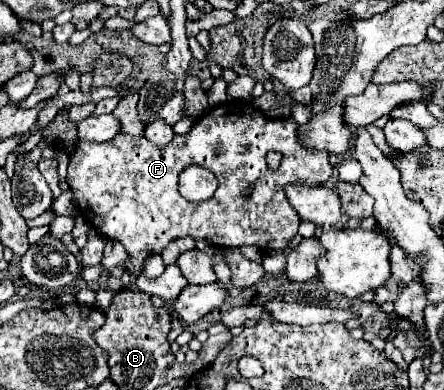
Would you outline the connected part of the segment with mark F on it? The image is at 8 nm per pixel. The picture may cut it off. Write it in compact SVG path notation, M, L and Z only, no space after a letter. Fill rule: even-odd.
M232 100L230 106L222 104L208 110L194 122L192 130L182 136L180 142L168 142L164 148L148 144L142 134L120 134L114 140L102 144L78 142L76 152L68 164L66 182L78 200L80 214L100 234L108 236L110 240L118 240L126 248L130 260L124 270L138 278L148 256L162 254L168 242L184 236L190 236L194 240L208 240L210 244L220 248L258 246L264 252L282 252L300 226L300 218L286 200L282 188L286 184L324 184L330 176L332 164L328 160L328 152L312 152L304 148L304 144L300 144L298 140L298 124L294 122L294 118L268 118L250 102L244 104L240 100ZM270 150L282 154L278 170L270 170L266 166L266 152ZM192 164L212 170L220 182L216 194L206 202L188 202L178 192L178 174ZM250 184L254 184L254 192L246 198L242 190Z

